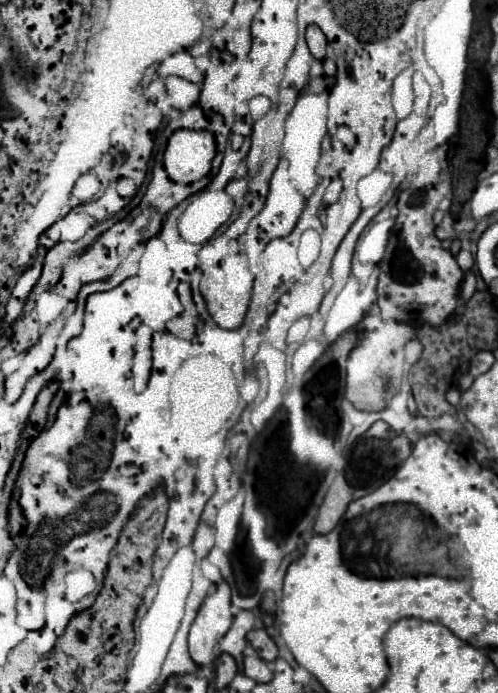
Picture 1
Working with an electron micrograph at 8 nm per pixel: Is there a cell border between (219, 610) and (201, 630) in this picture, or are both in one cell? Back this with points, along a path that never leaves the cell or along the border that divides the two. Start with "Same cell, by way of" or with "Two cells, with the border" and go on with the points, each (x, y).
Same cell, by way of (212, 620)

